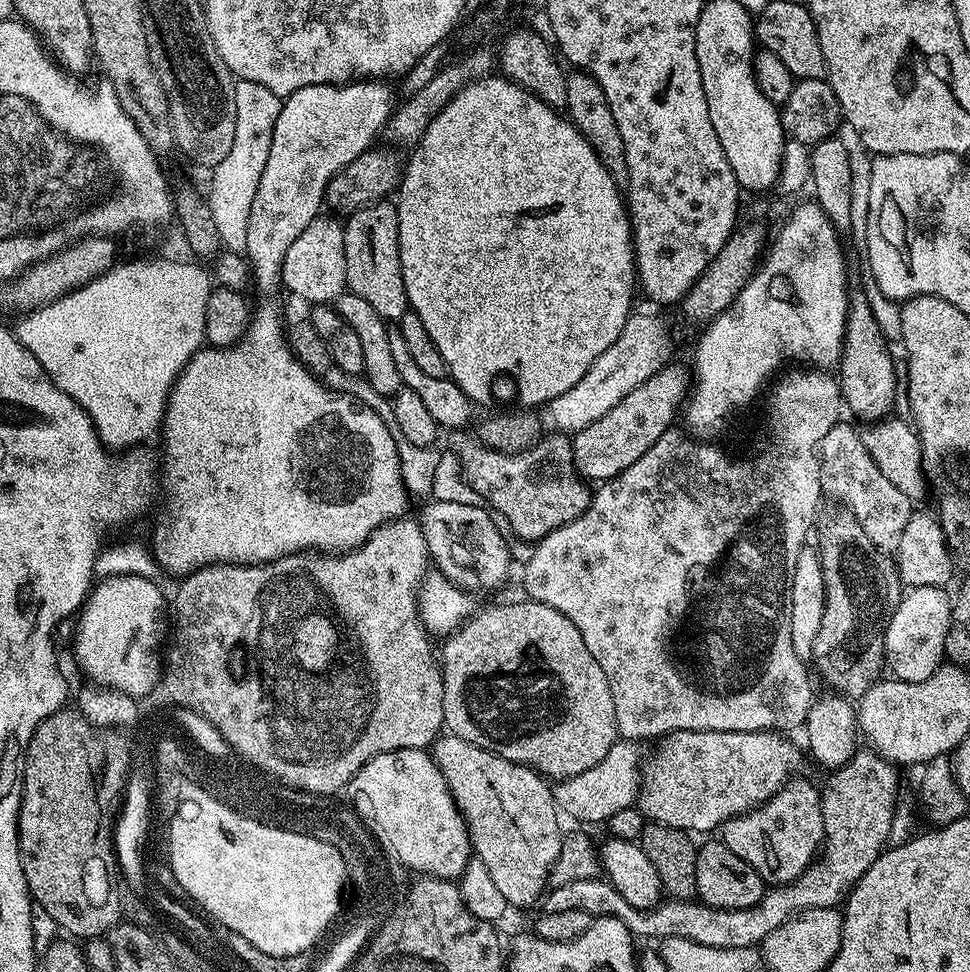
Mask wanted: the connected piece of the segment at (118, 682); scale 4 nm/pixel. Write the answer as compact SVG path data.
M110 576L89 591L78 613L80 621L76 624L72 652L77 666L91 683L137 698L158 688L162 680L162 656L156 651L160 639L166 636L166 596L164 600L164 592L156 582L147 576Z

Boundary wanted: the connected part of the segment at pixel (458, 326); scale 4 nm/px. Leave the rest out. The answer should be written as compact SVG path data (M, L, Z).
M489 74L480 77L479 80L473 80L462 90L458 90L456 97L433 118L430 126L426 126L426 130L420 135L420 141L411 149L410 155L407 157L404 166L404 175L400 178L398 189L400 200L395 201L396 213L398 214L398 242L400 243L402 278L406 286L409 309L416 312L418 318L422 318L422 326L426 326L426 334L430 334L430 338L434 338L434 346L438 346L438 354L442 354L442 358L446 361L449 377L458 386L462 386L464 393L471 398L473 405L476 406L486 403L491 398L492 387L495 386L496 379L499 376L509 376L516 383L516 392L520 395L522 403L537 404L537 406L549 404L554 398L566 394L566 390L578 386L578 382L582 382L586 370L598 358L598 354L602 354L602 350L610 350L610 346L614 346L618 334L622 334L622 326L626 326L629 316L633 315L634 312L634 308L632 308L632 291L635 293L638 288L636 258L632 247L632 222L626 207L626 200L622 195L621 185L616 183L615 178L606 170L606 166L602 166L602 162L598 158L598 154L594 154L590 142L586 142L584 135L577 130L575 124L568 119L567 115L561 114L546 102L542 102L542 98L538 98L532 92L527 92L524 87L520 84L515 84L513 80L508 79L503 74Z

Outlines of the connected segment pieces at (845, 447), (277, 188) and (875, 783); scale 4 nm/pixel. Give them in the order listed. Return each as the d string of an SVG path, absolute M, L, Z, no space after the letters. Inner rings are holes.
M833 430L826 434L820 448L820 476L823 495L841 500L877 549L894 550L898 542L902 542L902 530L906 530L906 522L914 515L914 502L874 466L874 458L870 458L870 450L862 446L859 431Z
M357 78L347 84L315 84L292 92L281 103L278 122L274 126L274 138L270 142L270 158L266 158L266 170L262 170L262 178L258 181L254 206L250 206L250 226L246 232L244 252L255 287L257 284L264 292L281 287L286 252L306 226L321 215L326 204L328 184L344 167L350 166L350 162L377 143L394 111L392 88L388 84L391 83L376 78Z
M871 750L857 751L856 755L846 766L835 769L828 780L828 785L823 786L820 793L820 805L822 806L822 822L824 823L824 843L822 845L822 858L817 859L809 866L797 880L791 884L772 886L765 891L759 904L749 908L715 908L695 899L674 900L671 898L661 899L658 906L650 910L638 910L614 890L614 886L606 878L595 876L594 878L578 878L574 882L566 882L566 886L557 888L549 887L539 901L538 908L543 914L558 914L561 910L582 910L593 918L598 916L613 916L618 918L632 931L633 937L649 936L655 942L663 942L666 938L690 938L690 942L698 942L702 946L718 946L719 948L756 948L761 940L765 940L782 922L786 922L789 916L807 908L835 908L843 905L847 895L853 886L874 866L874 862L880 857L889 843L891 834L891 820L894 818L898 804L896 791L899 790L900 776L897 765L891 760L885 760L883 756L876 755Z

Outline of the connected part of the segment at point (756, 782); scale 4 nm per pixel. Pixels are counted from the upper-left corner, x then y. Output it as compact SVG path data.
M702 730L701 732L670 732L663 737L660 749L642 772L638 807L645 821L677 828L689 834L715 833L732 816L740 816L765 804L779 788L797 775L800 752L787 735L770 732L739 732L738 730Z

